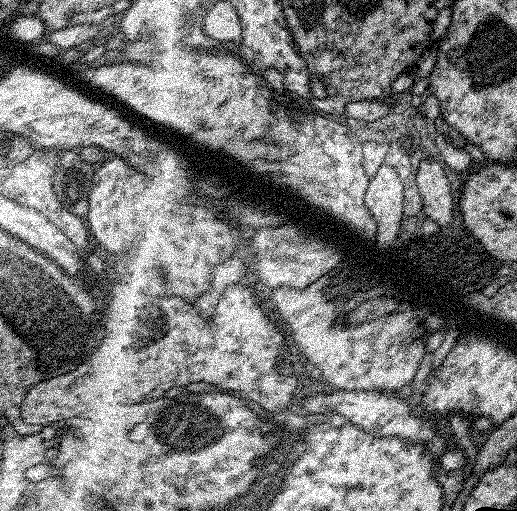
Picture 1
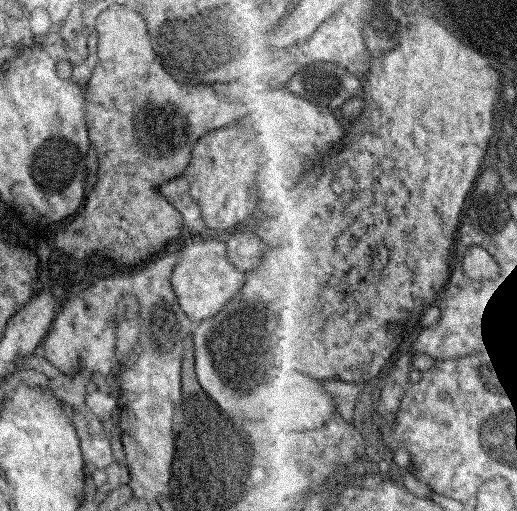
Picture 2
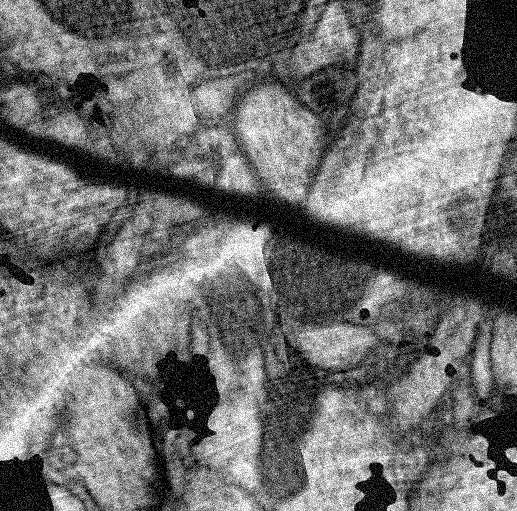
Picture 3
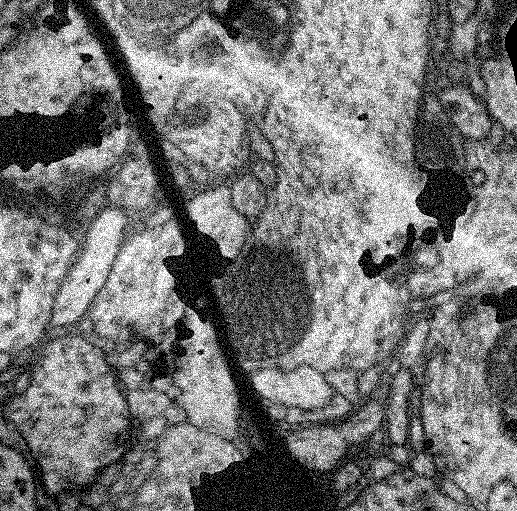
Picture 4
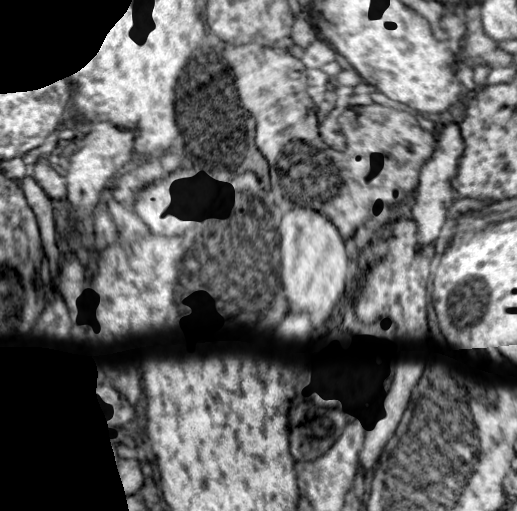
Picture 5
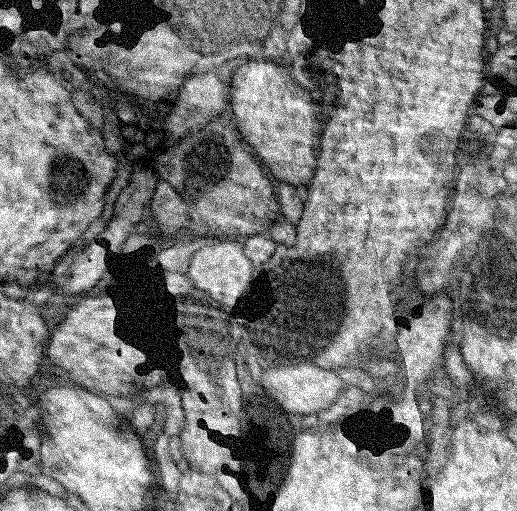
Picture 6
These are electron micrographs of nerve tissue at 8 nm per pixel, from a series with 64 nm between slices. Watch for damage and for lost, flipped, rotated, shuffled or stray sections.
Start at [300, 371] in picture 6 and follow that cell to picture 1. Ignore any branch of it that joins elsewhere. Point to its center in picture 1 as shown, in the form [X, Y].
[387, 195]

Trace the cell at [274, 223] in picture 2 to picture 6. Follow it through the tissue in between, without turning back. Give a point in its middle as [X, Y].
[284, 235]

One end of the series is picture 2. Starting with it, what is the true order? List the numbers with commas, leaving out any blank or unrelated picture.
2, 1, 4, 5, 3, 6

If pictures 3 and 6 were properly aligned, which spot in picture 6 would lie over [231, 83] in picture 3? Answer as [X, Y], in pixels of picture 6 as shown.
[226, 69]

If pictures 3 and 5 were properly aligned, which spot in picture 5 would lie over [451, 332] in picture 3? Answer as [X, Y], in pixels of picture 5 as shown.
[77, 220]

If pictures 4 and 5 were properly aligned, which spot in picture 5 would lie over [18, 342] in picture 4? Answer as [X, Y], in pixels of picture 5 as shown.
[486, 97]

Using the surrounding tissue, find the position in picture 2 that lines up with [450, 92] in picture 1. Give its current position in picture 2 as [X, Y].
[379, 502]

